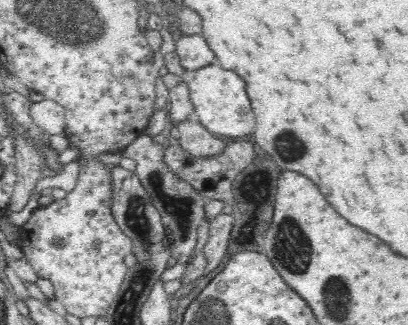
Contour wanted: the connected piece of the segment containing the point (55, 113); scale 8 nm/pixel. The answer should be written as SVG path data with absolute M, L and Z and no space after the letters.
M50 99L32 102L29 108L31 121L48 136L65 132L64 114L64 107Z

